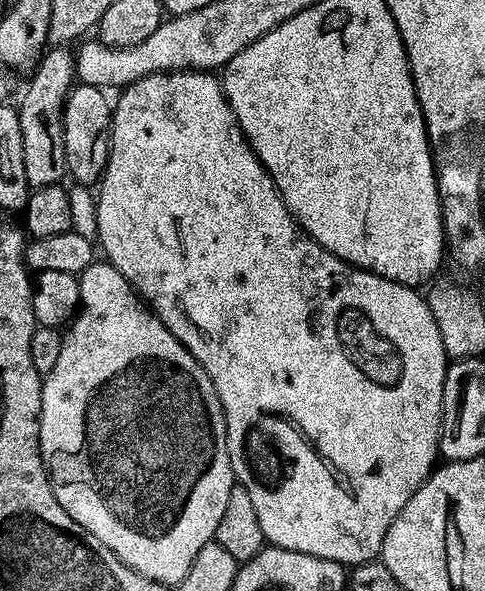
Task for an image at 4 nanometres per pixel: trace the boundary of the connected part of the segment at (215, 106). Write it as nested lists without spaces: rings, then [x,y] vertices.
[[[173,70],[145,75],[118,95],[110,116],[108,160],[102,178],[96,183],[96,242],[101,253],[102,250],[106,253],[103,254],[105,261],[128,280],[130,287],[154,311],[164,328],[168,328],[168,332],[192,352],[200,368],[208,372],[208,380],[212,380],[212,388],[216,388],[224,412],[234,476],[237,485],[246,489],[252,500],[263,539],[269,545],[320,556],[347,568],[375,561],[381,555],[384,536],[388,536],[392,520],[396,520],[404,504],[416,496],[440,458],[438,441],[442,435],[442,401],[448,357],[427,299],[415,287],[376,276],[370,270],[340,260],[298,225],[288,212],[272,176],[246,143],[244,132],[222,91],[222,83],[213,73]]]

